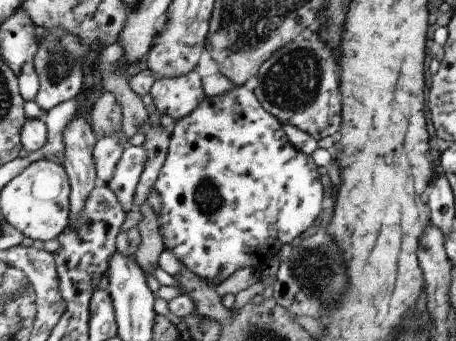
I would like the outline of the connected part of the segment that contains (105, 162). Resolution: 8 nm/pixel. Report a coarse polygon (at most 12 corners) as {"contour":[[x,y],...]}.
{"contour":[[121,133],[102,137],[94,148],[100,183],[115,174],[129,138]]}

